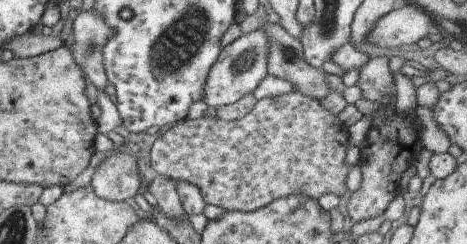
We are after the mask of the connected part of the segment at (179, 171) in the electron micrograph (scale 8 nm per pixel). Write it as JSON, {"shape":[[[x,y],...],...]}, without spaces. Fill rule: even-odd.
{"shape":[[[296,92],[288,93],[288,95],[260,99],[246,115],[243,115],[240,119],[234,119],[234,121],[221,121],[217,118],[205,117],[186,120],[183,123],[174,125],[174,127],[170,127],[165,133],[162,133],[160,137],[155,139],[151,144],[151,148],[147,151],[145,158],[149,160],[150,167],[152,167],[156,174],[176,179],[176,181],[186,181],[186,183],[196,185],[205,204],[215,205],[216,207],[220,207],[220,209],[226,209],[226,211],[246,212],[260,209],[267,203],[270,203],[270,201],[276,198],[286,197],[286,195],[300,195],[300,193],[302,193],[302,195],[316,200],[322,197],[322,195],[326,195],[326,193],[342,195],[347,189],[344,184],[344,177],[346,177],[346,172],[351,167],[344,163],[347,145],[348,135],[346,134],[345,128],[337,120],[336,115],[328,113],[328,111],[320,105],[320,102]]]}

